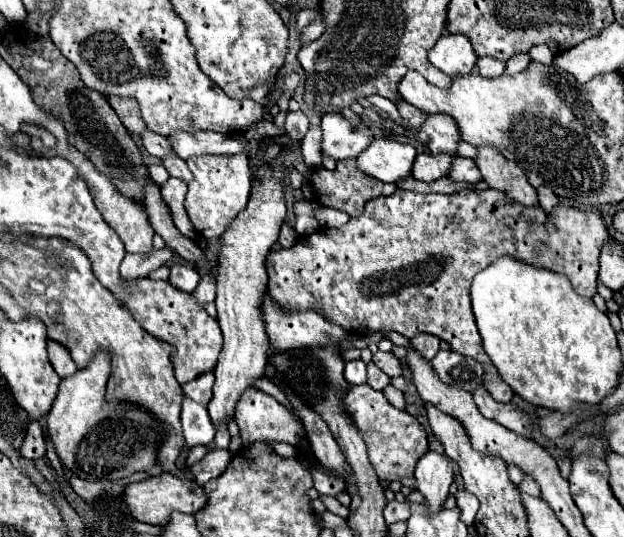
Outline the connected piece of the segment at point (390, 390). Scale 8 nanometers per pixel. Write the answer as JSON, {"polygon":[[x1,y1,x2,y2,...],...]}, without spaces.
{"polygon":[[389,384,389,386,383,390,383,394,385,394,385,398,389,400,389,404,393,404,395,408,399,408,399,410,405,408,405,398,403,398,403,394,401,394,395,386]]}

